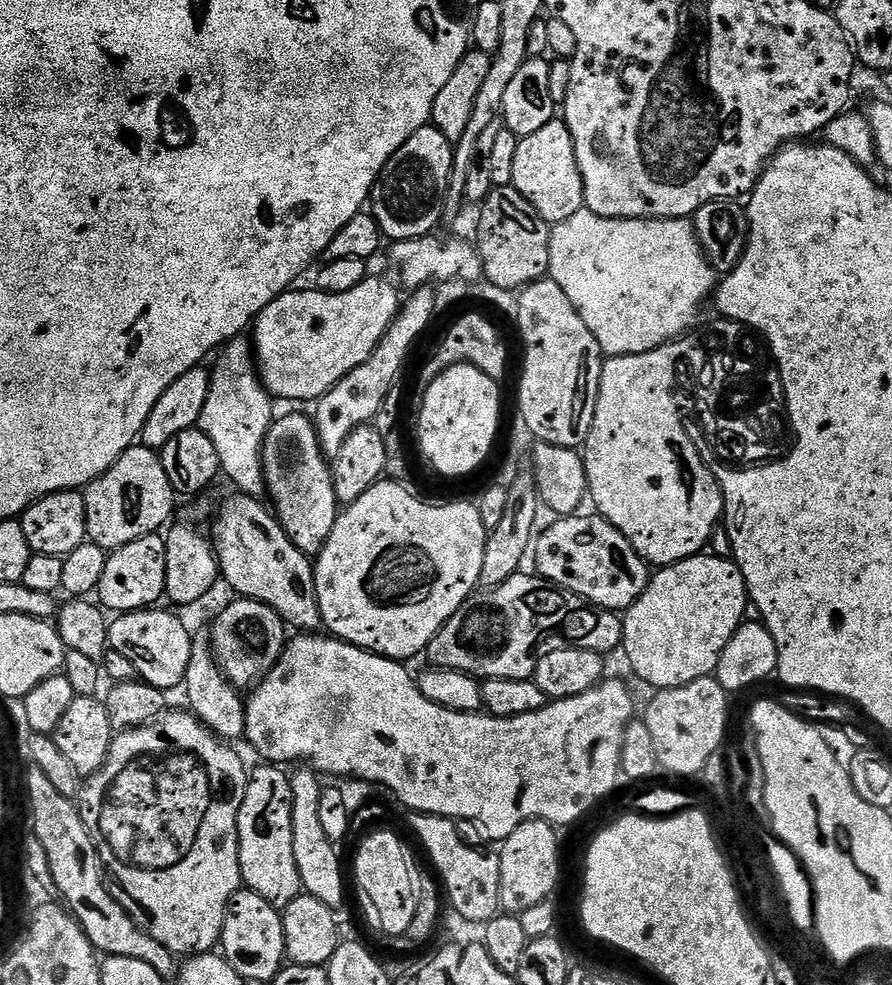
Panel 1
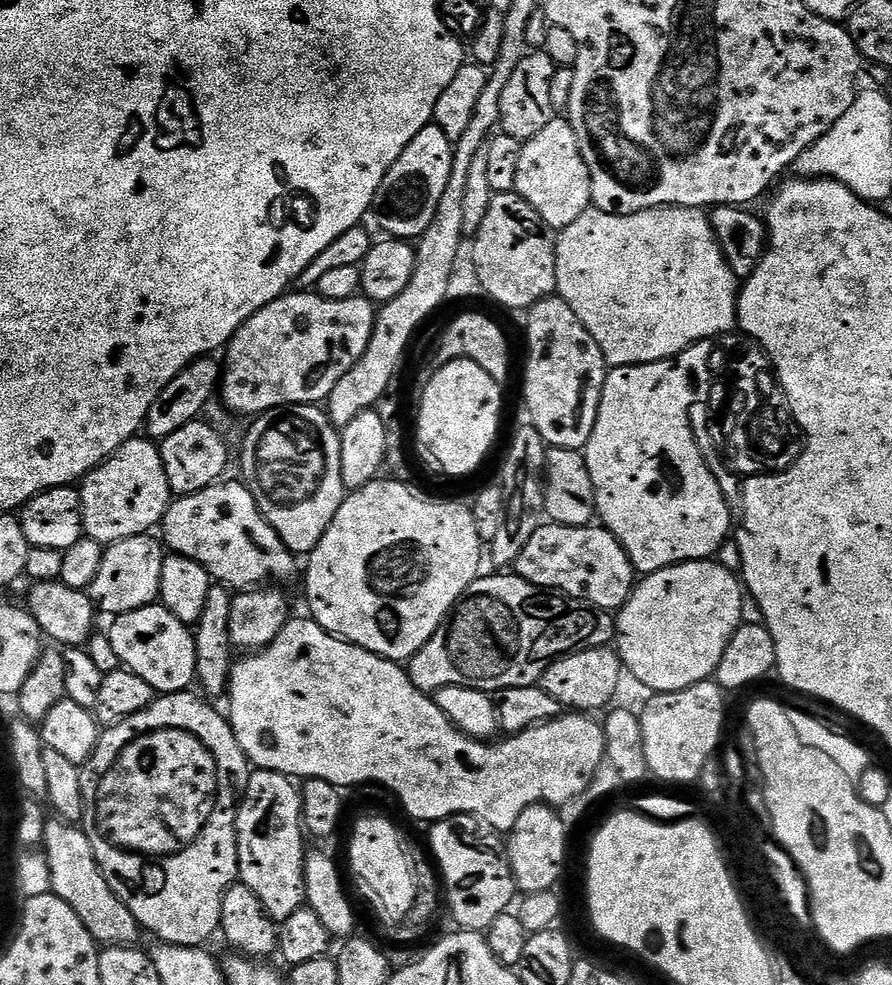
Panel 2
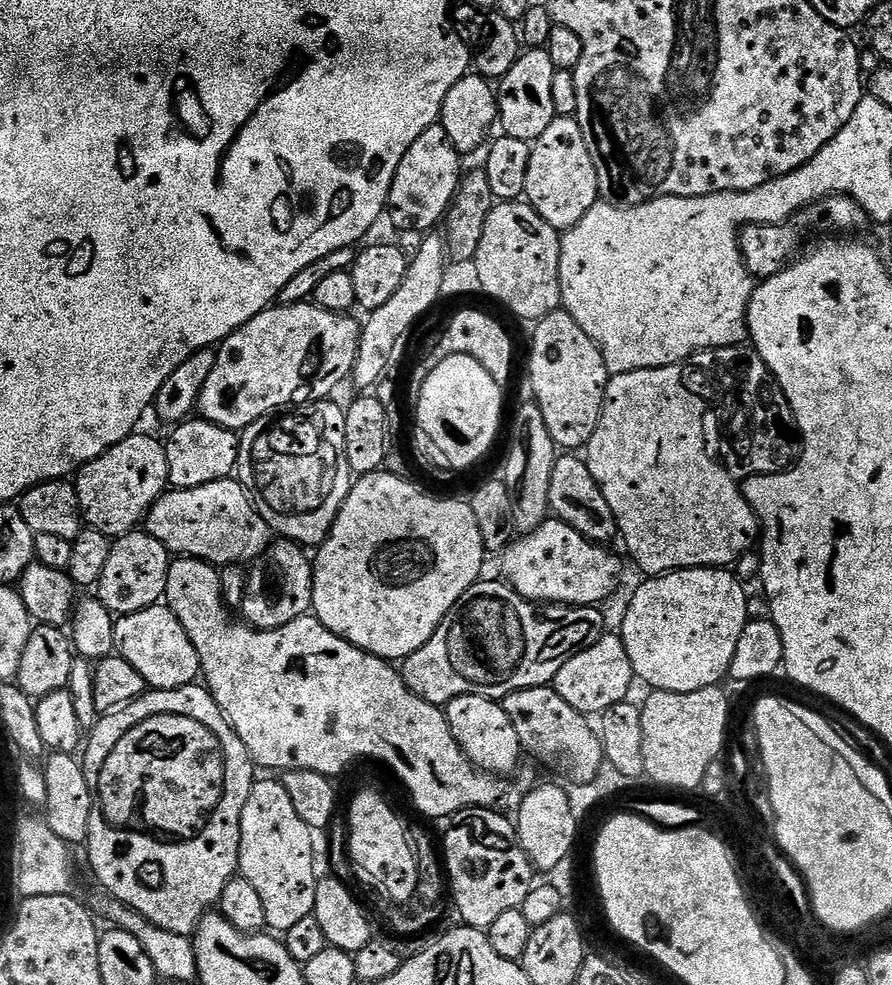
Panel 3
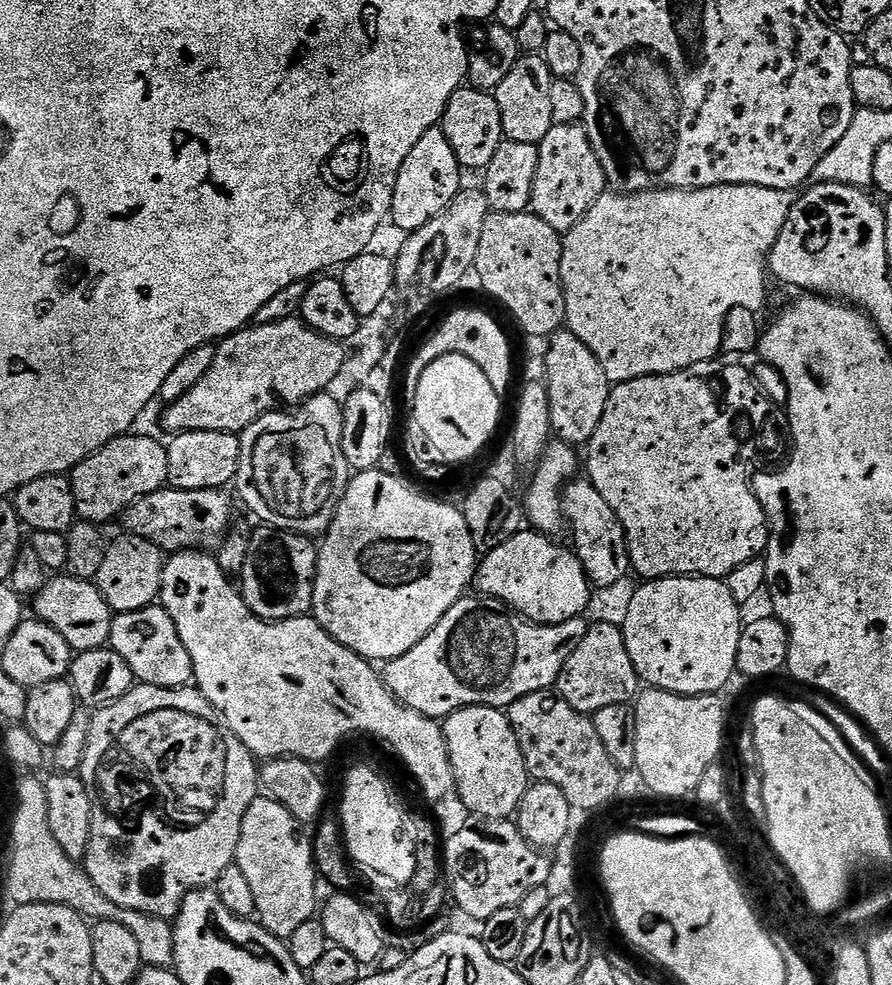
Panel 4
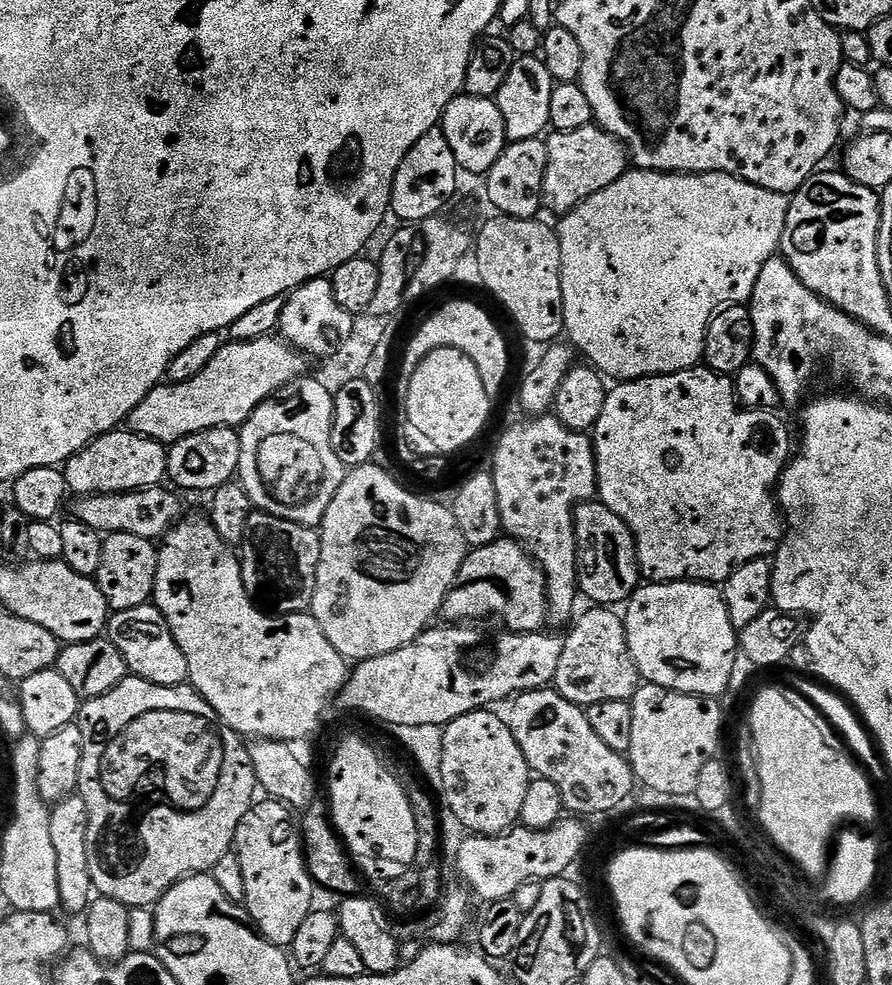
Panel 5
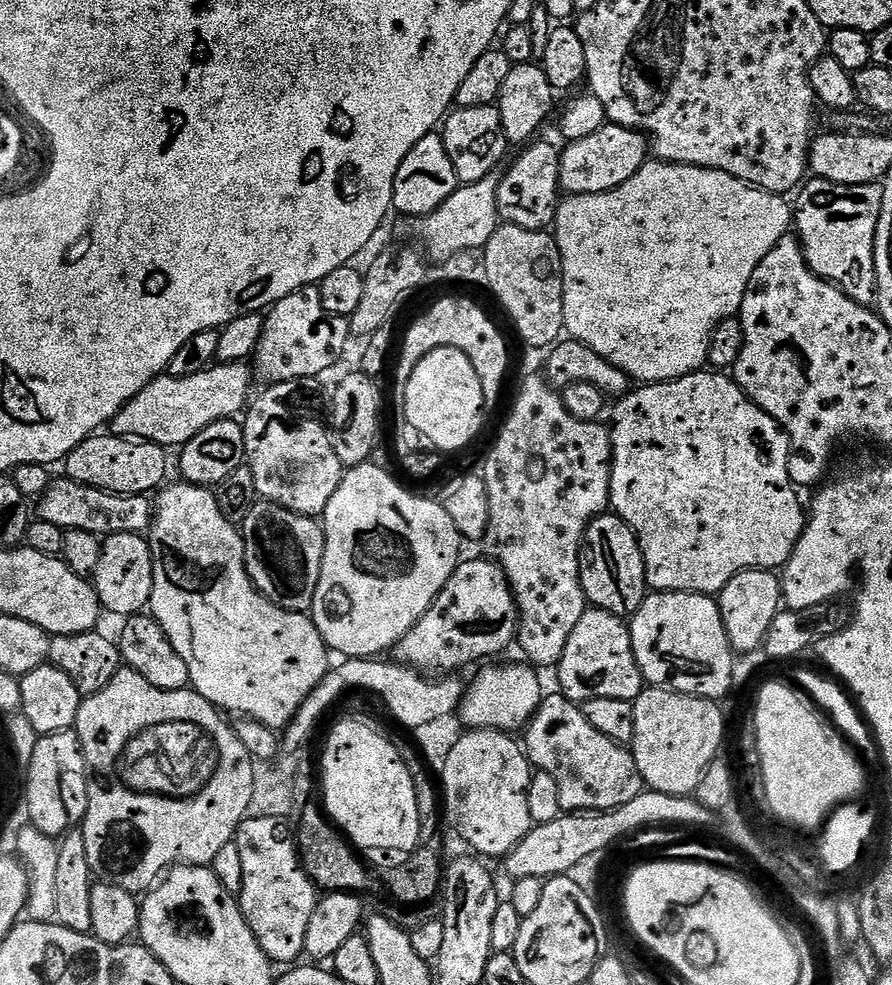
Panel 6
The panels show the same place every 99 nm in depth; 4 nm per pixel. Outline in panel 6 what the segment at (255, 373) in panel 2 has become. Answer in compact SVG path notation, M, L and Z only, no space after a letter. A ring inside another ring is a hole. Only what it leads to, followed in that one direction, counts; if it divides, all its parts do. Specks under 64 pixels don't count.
M217 363L204 372L190 374L186 378L167 374L158 376L141 392L134 394L134 398L130 398L122 410L118 410L110 425L111 435L149 440L151 444L161 446L183 446L194 438L194 434L206 430L206 426L239 417L249 403L248 391L252 388L252 380L254 372L247 363Z

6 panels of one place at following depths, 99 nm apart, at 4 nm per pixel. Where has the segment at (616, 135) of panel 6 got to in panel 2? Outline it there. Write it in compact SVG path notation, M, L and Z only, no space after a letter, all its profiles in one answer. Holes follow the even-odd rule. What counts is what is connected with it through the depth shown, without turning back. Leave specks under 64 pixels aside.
M553 118L538 134L523 141L518 160L518 178L514 189L553 230L570 226L570 222L578 222L582 214L593 207L592 174L580 149L581 133L576 133L577 125L571 119Z

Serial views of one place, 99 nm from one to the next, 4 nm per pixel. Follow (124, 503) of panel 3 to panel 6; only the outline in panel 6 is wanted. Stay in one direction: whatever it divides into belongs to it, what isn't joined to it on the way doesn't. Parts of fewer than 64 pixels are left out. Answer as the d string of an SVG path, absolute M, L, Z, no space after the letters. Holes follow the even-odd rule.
M97 434L83 440L66 457L62 467L68 471L65 472L67 479L79 484L94 486L98 490L107 492L117 492L123 496L126 494L143 496L155 493L165 483L164 475L168 472L168 456L164 452L167 451L161 445L151 444L149 440L133 440L111 434Z

